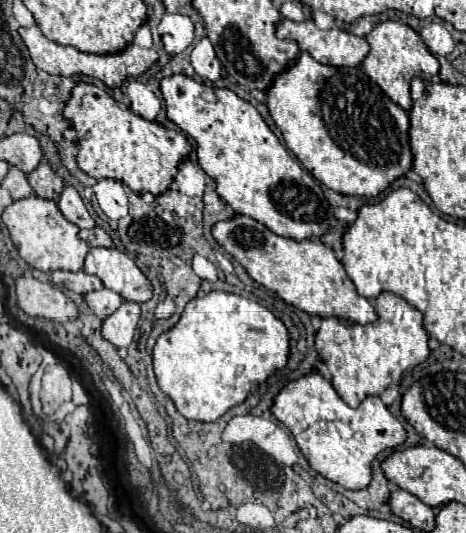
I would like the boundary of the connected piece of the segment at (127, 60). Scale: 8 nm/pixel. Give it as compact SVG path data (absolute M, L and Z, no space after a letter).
M38 26L20 28L20 36L22 36L24 44L28 46L30 58L32 58L32 62L36 64L38 70L44 70L44 72L54 74L54 76L72 76L72 74L92 76L92 78L102 80L108 88L120 88L126 80L142 76L148 68L152 68L152 66L158 62L158 52L156 52L154 48L142 48L142 46L136 46L136 44L130 44L124 52L118 52L118 54L96 56L96 54L78 52L78 50L72 48L72 46L62 46L62 44L56 44L56 42L48 40L48 38L40 32Z

